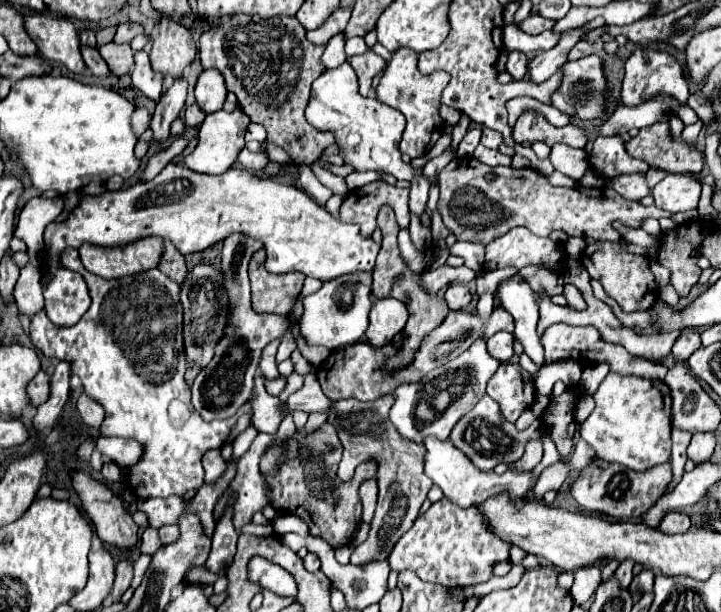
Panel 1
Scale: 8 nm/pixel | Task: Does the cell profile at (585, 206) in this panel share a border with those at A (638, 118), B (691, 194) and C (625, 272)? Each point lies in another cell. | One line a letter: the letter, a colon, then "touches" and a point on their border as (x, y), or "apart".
A: apart
B: touches (662, 209)
C: touches (607, 239)

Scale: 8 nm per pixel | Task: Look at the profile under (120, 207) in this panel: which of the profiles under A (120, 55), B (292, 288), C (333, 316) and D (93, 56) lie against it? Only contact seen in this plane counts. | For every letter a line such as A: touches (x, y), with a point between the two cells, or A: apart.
A: apart
B: touches (275, 272)
C: touches (340, 274)
D: apart

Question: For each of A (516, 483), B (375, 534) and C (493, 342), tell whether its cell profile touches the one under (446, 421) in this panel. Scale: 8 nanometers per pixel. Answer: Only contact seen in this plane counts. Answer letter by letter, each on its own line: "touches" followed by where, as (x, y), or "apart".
A: touches (435, 437)
B: touches (396, 429)
C: touches (490, 354)

